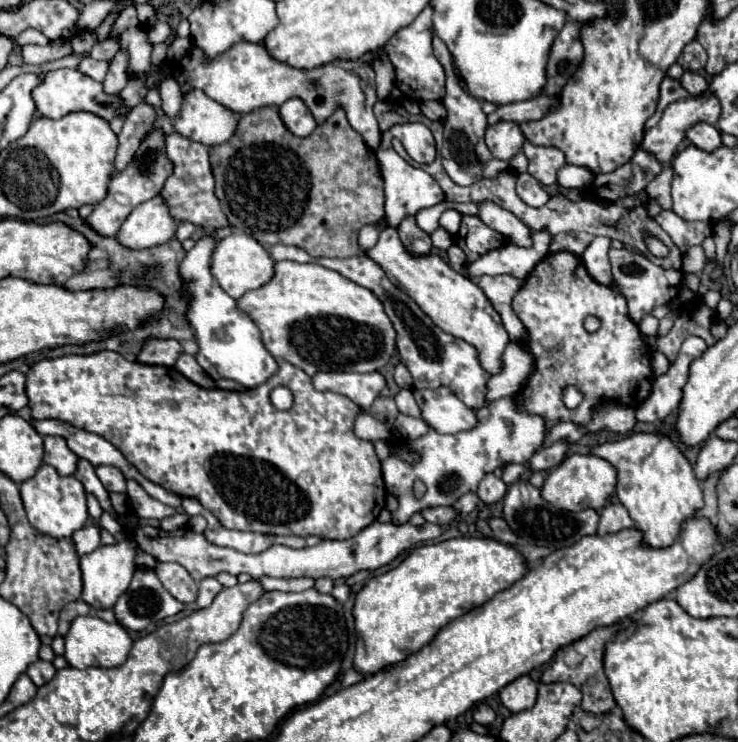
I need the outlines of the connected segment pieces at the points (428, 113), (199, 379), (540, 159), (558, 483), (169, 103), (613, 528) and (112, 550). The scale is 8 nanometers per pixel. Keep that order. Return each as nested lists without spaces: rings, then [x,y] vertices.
[[[426,101],[420,103],[420,111],[424,117],[428,117],[430,121],[442,121],[446,117],[446,109],[440,101]]]
[[[182,353],[182,355],[178,357],[176,369],[178,369],[184,377],[188,377],[192,383],[196,383],[196,385],[200,385],[200,387],[206,387],[206,389],[216,387],[214,379],[212,379],[210,375],[206,375],[206,371],[198,365],[198,361],[196,361],[192,355],[188,355],[188,353]]]
[[[530,141],[524,143],[524,155],[528,157],[528,173],[540,183],[556,183],[558,169],[566,163],[564,153],[556,147],[536,147]]]
[[[568,455],[556,469],[550,471],[550,475],[546,477],[546,483],[542,487],[542,497],[558,507],[558,509],[564,509],[564,511],[584,511],[586,507],[592,507],[596,511],[600,511],[606,503],[606,499],[614,493],[616,489],[616,469],[596,457],[596,455]]]
[[[166,79],[162,83],[162,89],[160,89],[160,95],[162,95],[162,109],[164,113],[174,119],[182,107],[182,95],[180,95],[180,89],[178,89],[178,83],[174,79]]]
[[[610,503],[604,507],[600,513],[600,525],[598,525],[598,535],[608,535],[616,533],[622,529],[634,527],[634,521],[630,519],[626,507],[622,503]]]
[[[124,539],[114,545],[100,545],[92,553],[86,553],[80,557],[80,569],[82,569],[82,581],[84,581],[84,591],[82,591],[82,601],[86,601],[92,609],[110,609],[118,601],[118,597],[126,591],[130,585],[130,579],[136,571],[134,559],[142,553],[138,543],[134,539]]]

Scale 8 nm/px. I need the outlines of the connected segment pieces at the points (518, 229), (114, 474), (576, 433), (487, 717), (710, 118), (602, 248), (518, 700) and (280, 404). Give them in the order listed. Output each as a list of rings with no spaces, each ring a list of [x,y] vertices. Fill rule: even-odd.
[[[482,201],[482,203],[478,203],[478,217],[488,227],[502,233],[508,241],[512,241],[516,245],[522,245],[522,247],[530,247],[530,243],[532,243],[530,241],[530,229],[516,215],[512,215],[510,211],[498,207],[492,201]]]
[[[96,467],[96,475],[108,493],[126,493],[126,479],[118,467]]]
[[[558,423],[554,429],[548,431],[542,447],[550,447],[556,441],[568,441],[568,443],[576,443],[580,437],[584,435],[584,429],[580,429],[574,423]]]
[[[486,703],[476,705],[476,709],[474,709],[474,721],[476,723],[480,723],[480,725],[492,725],[494,719],[496,719],[496,715],[494,715],[492,707],[488,707]]]
[[[704,93],[704,95],[698,95],[698,97],[674,101],[674,103],[670,103],[670,105],[664,109],[664,115],[662,115],[662,119],[658,121],[658,125],[646,131],[644,141],[642,141],[642,149],[654,153],[660,163],[668,163],[668,161],[672,159],[672,155],[676,153],[678,145],[682,143],[688,127],[692,127],[694,123],[700,123],[700,121],[706,121],[706,123],[710,123],[710,125],[716,125],[718,119],[720,119],[720,103],[718,103],[718,97],[716,97],[716,95]]]
[[[596,237],[586,251],[582,253],[582,261],[588,269],[588,273],[602,285],[610,285],[612,283],[612,275],[610,275],[610,261],[608,261],[608,249],[610,249],[612,239],[610,237]]]
[[[522,675],[516,681],[502,687],[502,691],[498,695],[500,695],[502,705],[516,713],[516,711],[524,711],[524,709],[534,707],[536,689],[538,689],[538,683],[532,681],[530,675]]]
[[[276,387],[270,397],[272,397],[272,403],[276,409],[290,409],[292,407],[292,393],[286,387]]]

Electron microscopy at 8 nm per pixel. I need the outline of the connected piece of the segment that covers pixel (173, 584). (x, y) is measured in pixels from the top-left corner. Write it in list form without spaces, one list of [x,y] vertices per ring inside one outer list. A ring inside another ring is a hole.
[[[158,563],[156,575],[160,577],[166,591],[170,591],[170,595],[174,595],[180,603],[188,605],[188,603],[196,601],[198,585],[182,565],[178,565],[178,563]]]

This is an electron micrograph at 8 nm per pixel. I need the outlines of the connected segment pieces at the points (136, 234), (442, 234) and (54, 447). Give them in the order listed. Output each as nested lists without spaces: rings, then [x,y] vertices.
[[[156,195],[148,201],[144,201],[142,205],[138,205],[130,213],[130,217],[124,221],[124,225],[120,227],[116,237],[128,249],[146,249],[146,247],[156,247],[156,245],[162,245],[162,243],[170,241],[176,233],[176,227],[178,227],[178,221],[170,215],[170,209],[168,209],[166,201],[162,199],[162,195]]]
[[[438,227],[438,229],[430,235],[430,239],[432,239],[434,247],[438,247],[438,249],[448,249],[448,247],[452,245],[452,237],[450,237],[450,233],[446,233],[442,227]]]
[[[44,437],[44,463],[52,465],[60,475],[74,475],[78,455],[72,453],[62,437]]]

